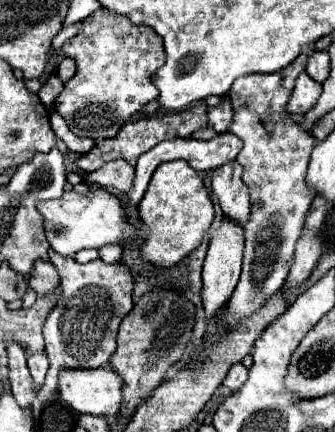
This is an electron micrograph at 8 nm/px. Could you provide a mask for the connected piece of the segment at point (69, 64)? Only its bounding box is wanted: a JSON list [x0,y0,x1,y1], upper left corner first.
[57,58,75,82]

